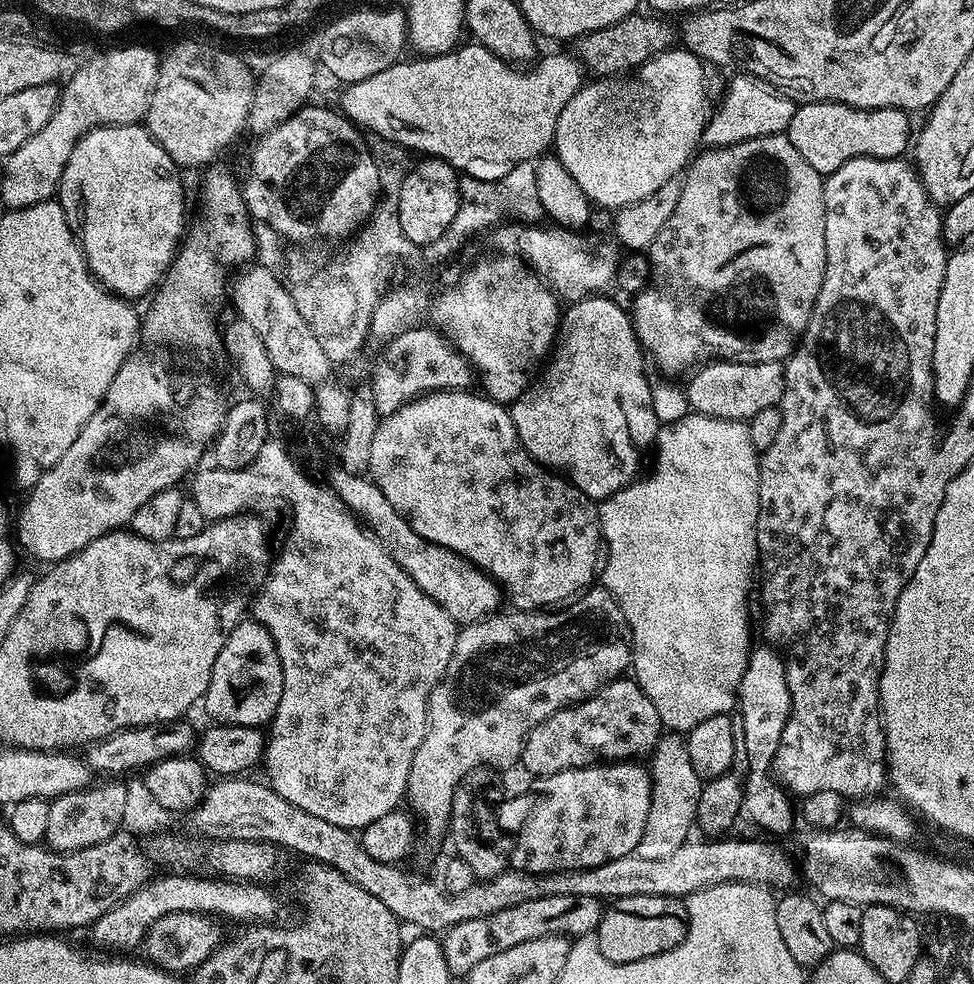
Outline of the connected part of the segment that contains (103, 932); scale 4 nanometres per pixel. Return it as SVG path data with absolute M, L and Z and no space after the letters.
M207 874L164 875L168 876L149 879L148 883L134 890L134 894L119 900L109 912L90 925L92 940L100 947L97 949L112 954L131 953L128 952L131 948L141 947L149 925L175 912L203 912L213 918L226 916L230 920L248 920L244 922L272 922L280 912L280 904L271 887L262 884L213 878Z

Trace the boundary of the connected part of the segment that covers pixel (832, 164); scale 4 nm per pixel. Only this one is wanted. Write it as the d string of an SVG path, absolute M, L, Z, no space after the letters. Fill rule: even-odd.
M800 104L786 135L788 141L822 174L838 170L859 156L900 158L914 136L909 113L901 108L851 108L845 104ZM909 139L909 140L908 140Z

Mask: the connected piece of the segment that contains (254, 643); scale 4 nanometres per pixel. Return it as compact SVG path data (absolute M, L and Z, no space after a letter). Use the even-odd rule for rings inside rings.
M251 618L241 619L230 630L218 658L214 658L214 670L210 686L204 691L202 707L218 724L251 724L264 726L271 721L282 698L282 662L276 653L270 630Z

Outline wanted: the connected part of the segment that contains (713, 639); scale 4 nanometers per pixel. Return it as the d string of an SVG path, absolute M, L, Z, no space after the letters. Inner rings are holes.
M689 414L672 424L663 425L656 433L656 465L652 473L643 480L637 478L622 490L618 490L607 500L598 504L600 513L600 535L606 545L608 561L602 564L602 584L610 595L616 599L622 614L628 623L632 637L631 675L636 684L654 702L658 718L665 729L673 733L686 734L698 722L731 713L738 704L738 689L742 674L748 665L750 643L748 644L748 591L753 591L752 572L758 568L756 550L756 523L758 522L758 486L760 485L760 456L756 447L750 442L750 430L743 420L727 420L717 416Z

